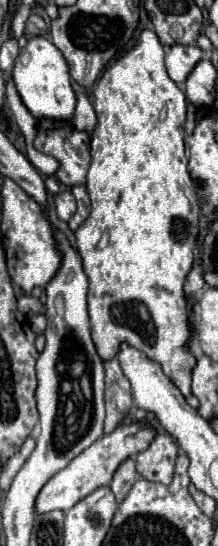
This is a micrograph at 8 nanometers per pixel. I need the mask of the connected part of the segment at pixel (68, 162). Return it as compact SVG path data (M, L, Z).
M42 119L38 121L38 135L34 147L60 161L56 173L66 187L84 185L90 165L90 135L76 131L68 121Z

